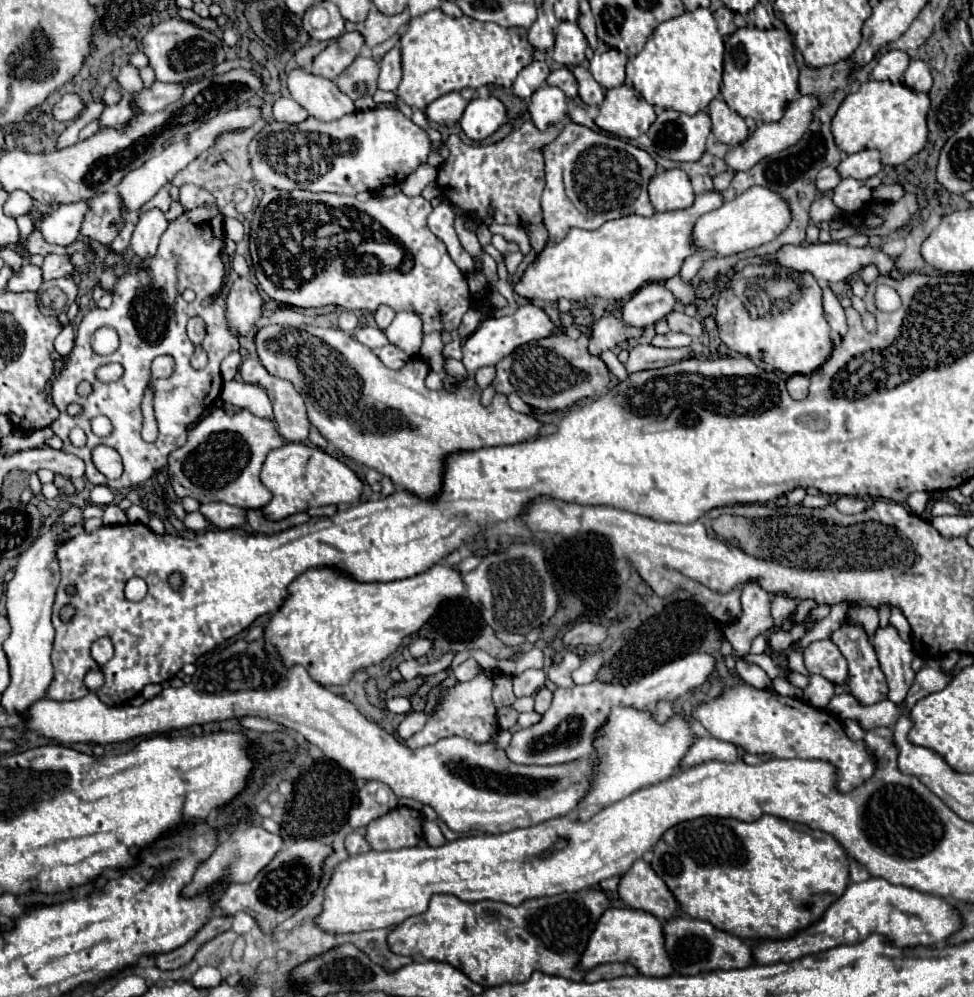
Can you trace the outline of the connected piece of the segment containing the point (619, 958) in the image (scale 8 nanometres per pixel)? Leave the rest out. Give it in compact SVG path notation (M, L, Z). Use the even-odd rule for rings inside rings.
M608 908L602 914L596 930L592 932L592 938L588 942L584 958L580 962L580 970L588 972L600 964L606 964L606 962L630 962L644 976L668 976L668 974L672 974L674 968L672 968L672 962L670 962L666 946L664 946L662 922L644 910Z

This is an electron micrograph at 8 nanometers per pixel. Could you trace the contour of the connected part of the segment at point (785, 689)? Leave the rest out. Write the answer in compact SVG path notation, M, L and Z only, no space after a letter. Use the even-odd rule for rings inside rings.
M776 678L776 680L772 680L772 686L774 686L774 690L776 690L778 694L782 694L782 696L802 698L802 690L796 688L796 686L792 686L786 678Z

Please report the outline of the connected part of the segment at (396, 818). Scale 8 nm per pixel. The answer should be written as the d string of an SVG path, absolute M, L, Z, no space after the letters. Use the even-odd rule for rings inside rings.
M396 808L366 826L366 838L372 850L416 846L422 836L422 814L412 808Z

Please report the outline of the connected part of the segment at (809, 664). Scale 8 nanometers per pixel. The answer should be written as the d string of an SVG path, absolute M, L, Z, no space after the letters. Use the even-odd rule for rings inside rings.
M830 638L808 644L804 650L804 664L810 674L820 674L832 684L842 684L848 676L846 658Z

